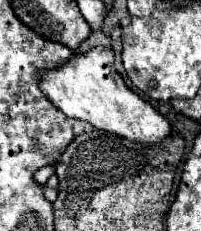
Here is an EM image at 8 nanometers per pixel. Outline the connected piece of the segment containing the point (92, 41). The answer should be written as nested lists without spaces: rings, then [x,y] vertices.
[[[102,30],[100,32],[94,32],[86,42],[82,42],[80,44],[80,48],[76,50],[78,54],[84,54],[84,52],[88,52],[90,48],[94,48],[94,46],[104,46],[104,48],[112,48],[112,40],[110,40],[110,36],[108,34],[104,34]]]

